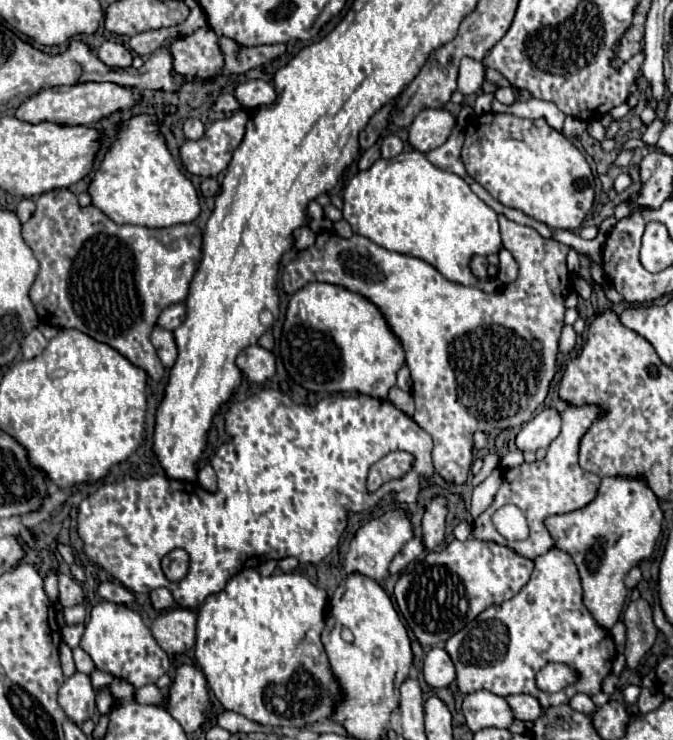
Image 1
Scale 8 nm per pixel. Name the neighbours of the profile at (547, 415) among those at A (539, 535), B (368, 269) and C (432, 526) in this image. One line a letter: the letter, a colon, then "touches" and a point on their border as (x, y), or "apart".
A: touches (558, 433)
B: touches (533, 414)
C: apart

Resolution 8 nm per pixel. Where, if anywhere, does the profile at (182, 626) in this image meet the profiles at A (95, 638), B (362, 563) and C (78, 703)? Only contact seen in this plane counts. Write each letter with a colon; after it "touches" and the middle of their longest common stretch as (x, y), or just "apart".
A: touches (157, 642)
B: apart
C: apart

